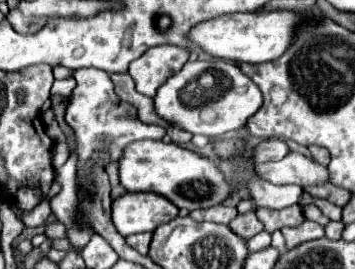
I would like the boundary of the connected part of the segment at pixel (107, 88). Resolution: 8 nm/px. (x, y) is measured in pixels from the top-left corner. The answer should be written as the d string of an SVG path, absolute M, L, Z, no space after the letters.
M94 67L76 69L74 79L76 79L76 87L68 97L68 105L66 105L66 111L64 111L64 121L74 131L74 137L76 137L76 155L78 155L76 193L78 193L80 215L78 215L78 221L74 225L66 227L66 239L70 241L72 249L76 253L80 253L86 247L86 243L92 239L92 235L96 233L90 219L88 219L88 213L84 209L84 197L94 195L94 191L96 191L96 185L88 179L88 173L94 167L106 167L110 161L120 161L120 157L124 153L124 147L134 143L134 141L140 141L140 139L158 141L158 139L162 139L166 135L166 127L142 123L138 119L136 107L122 101L114 93L114 83L112 83L112 79L106 71L94 69Z

